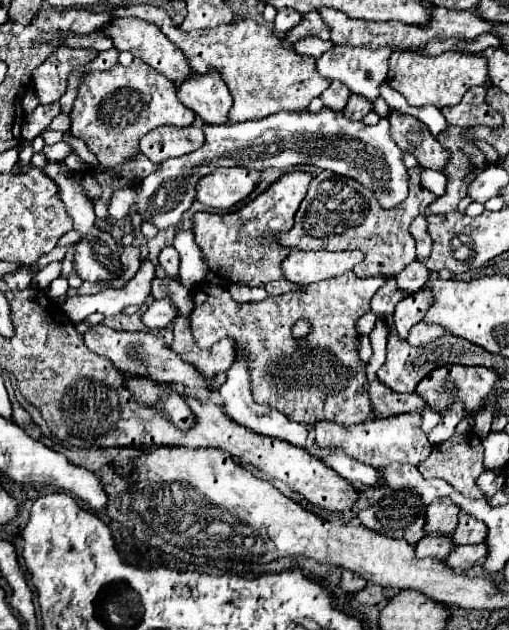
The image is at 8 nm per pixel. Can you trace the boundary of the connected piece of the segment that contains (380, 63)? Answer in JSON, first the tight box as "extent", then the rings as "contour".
{"extent":[316,46,394,100],"contour":[[[334,46],[330,52],[326,52],[322,58],[316,60],[318,72],[328,80],[338,80],[346,84],[352,92],[364,94],[368,100],[378,98],[378,86],[386,80],[388,70],[388,58],[394,52],[394,48],[348,48],[348,46]]]}

